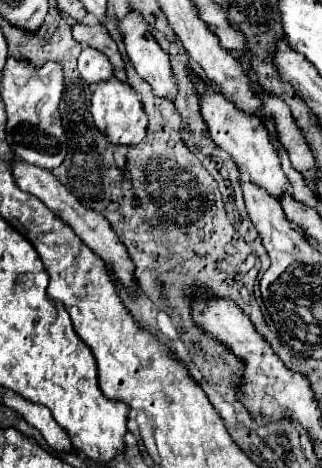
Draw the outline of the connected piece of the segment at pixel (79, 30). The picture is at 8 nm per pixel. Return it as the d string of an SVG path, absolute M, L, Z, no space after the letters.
M75 24L73 26L73 38L81 44L85 42L87 46L91 46L95 50L101 50L109 58L109 62L113 64L115 70L125 70L125 64L123 64L123 58L119 54L115 40L109 36L109 32L101 24L97 24L97 26Z

